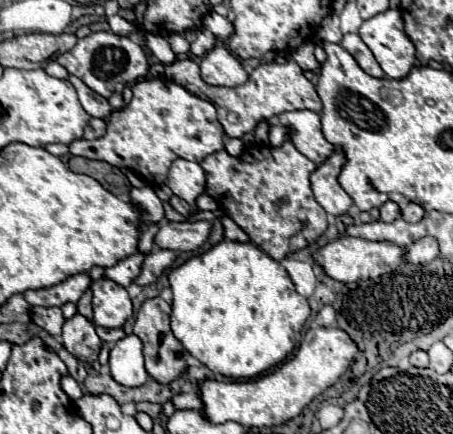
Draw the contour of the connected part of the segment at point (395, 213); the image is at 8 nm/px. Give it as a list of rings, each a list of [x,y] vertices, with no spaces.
[[[385,202],[385,204],[379,208],[379,212],[381,212],[381,220],[383,220],[383,222],[393,222],[393,220],[401,218],[401,210],[399,210],[399,206],[397,206],[395,202]]]

